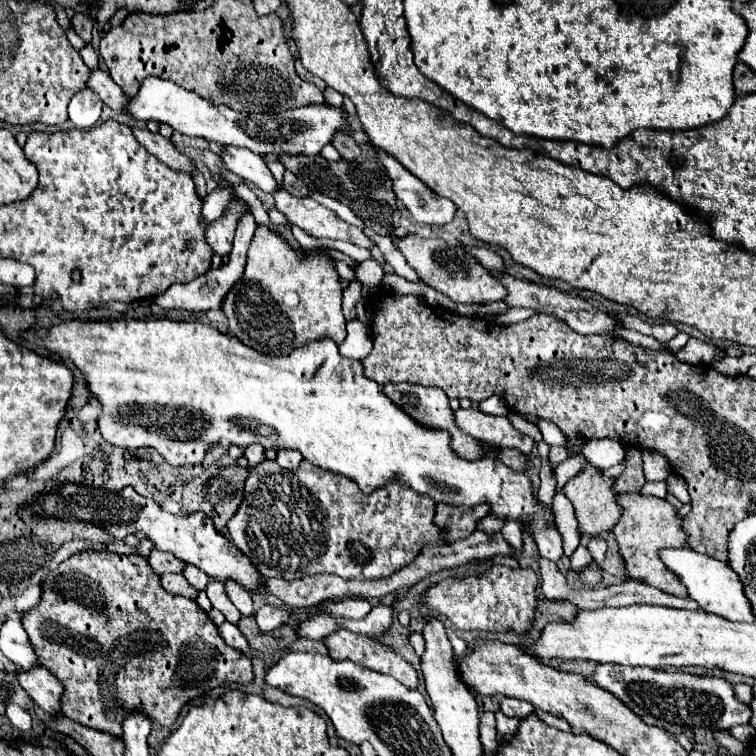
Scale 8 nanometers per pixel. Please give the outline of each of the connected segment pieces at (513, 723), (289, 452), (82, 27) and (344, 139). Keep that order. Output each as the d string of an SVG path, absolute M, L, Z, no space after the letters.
M497 711L495 717L497 717L497 743L501 745L501 743L507 743L509 737L515 735L515 729L519 727L519 721L521 721L521 719L517 719L517 717L507 717L507 715L503 715L501 711Z
M279 449L277 451L277 463L283 467L283 469L295 469L295 467L299 467L299 463L301 463L301 455L299 455L299 451L295 451L295 449Z
M77 13L77 15L71 19L71 23L73 23L73 27L75 27L77 35L79 35L79 37L81 37L85 43L89 43L89 41L91 41L91 29L93 29L91 19L89 19L87 15Z
M337 131L331 143L335 145L335 149L341 153L345 161L355 161L361 155L361 147L355 143L355 139L343 131Z

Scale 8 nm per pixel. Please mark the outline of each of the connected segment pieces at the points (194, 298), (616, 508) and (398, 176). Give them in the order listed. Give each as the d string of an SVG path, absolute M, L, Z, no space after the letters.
M243 213L239 217L239 223L237 223L237 235L235 235L235 241L233 241L235 245L231 249L229 263L223 265L223 267L219 267L219 269L209 269L205 275L199 275L197 279L193 279L189 283L175 283L175 285L171 285L163 295L155 297L155 303L161 305L161 307L165 307L165 309L187 309L187 311L219 309L221 301L223 301L223 295L227 295L227 291L243 275L243 263L245 263L245 255L247 255L253 231L255 231L255 219L253 219L253 215L251 213Z
M587 463L573 479L569 479L563 487L565 495L569 497L569 501L575 507L575 517L579 521L579 529L585 535L599 535L603 531L611 531L615 527L615 523L619 523L621 515L623 515L623 507L617 501L617 491L615 491L615 477L605 477L601 469L597 469L595 465Z
M377 151L381 163L389 171L389 177L393 181L395 195L405 205L405 209L411 213L411 217L417 223L423 225L447 225L455 217L455 203L451 199L435 195L421 179L411 175L401 167L397 159L393 159L387 153Z

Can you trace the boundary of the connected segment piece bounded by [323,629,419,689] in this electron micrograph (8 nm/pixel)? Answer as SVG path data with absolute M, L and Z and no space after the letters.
M337 629L329 637L325 637L323 643L329 649L329 657L333 661L345 661L345 659L355 661L359 665L395 677L409 689L417 689L419 685L417 671L411 667L411 663L403 659L395 649L387 647L385 643L369 635Z

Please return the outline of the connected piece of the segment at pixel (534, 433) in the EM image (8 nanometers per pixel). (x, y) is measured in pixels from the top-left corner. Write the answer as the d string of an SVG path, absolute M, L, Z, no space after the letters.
M510 412L507 417L514 428L519 432L529 437L533 437L535 441L541 441L539 429L535 429L535 425L526 421L520 414L517 414L517 412Z

